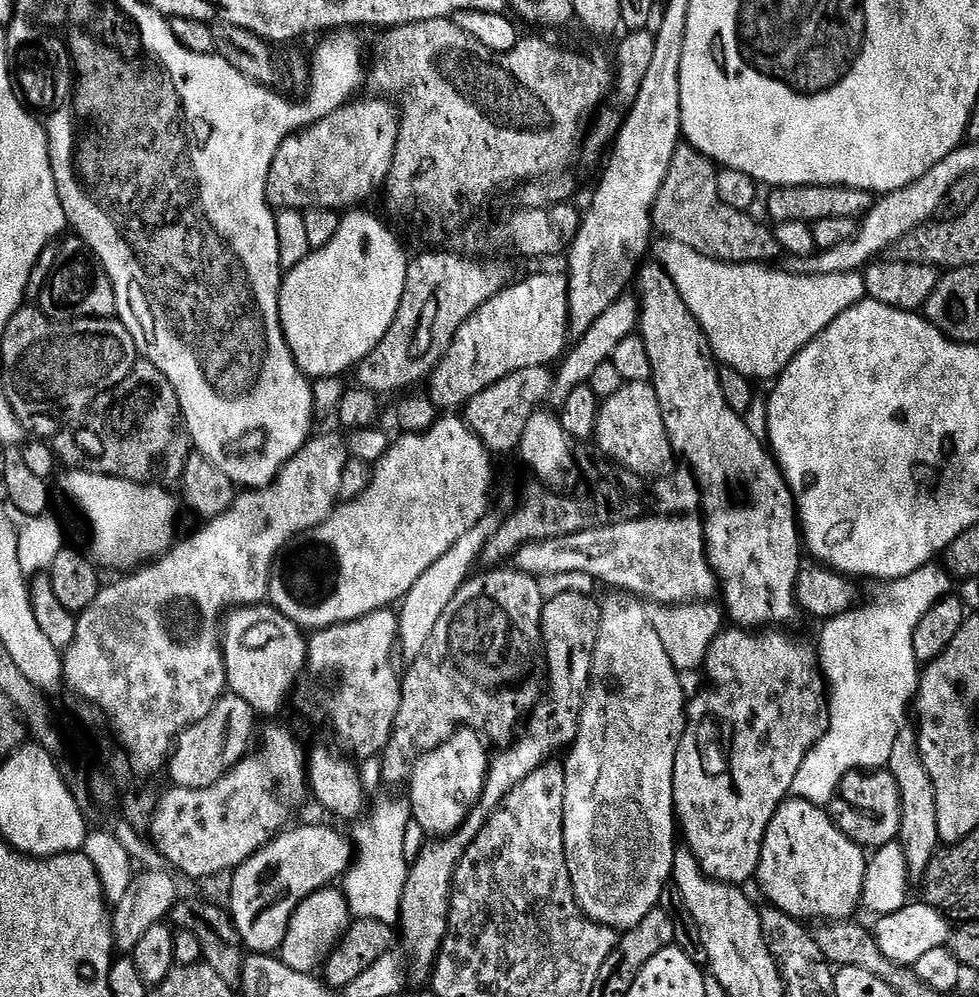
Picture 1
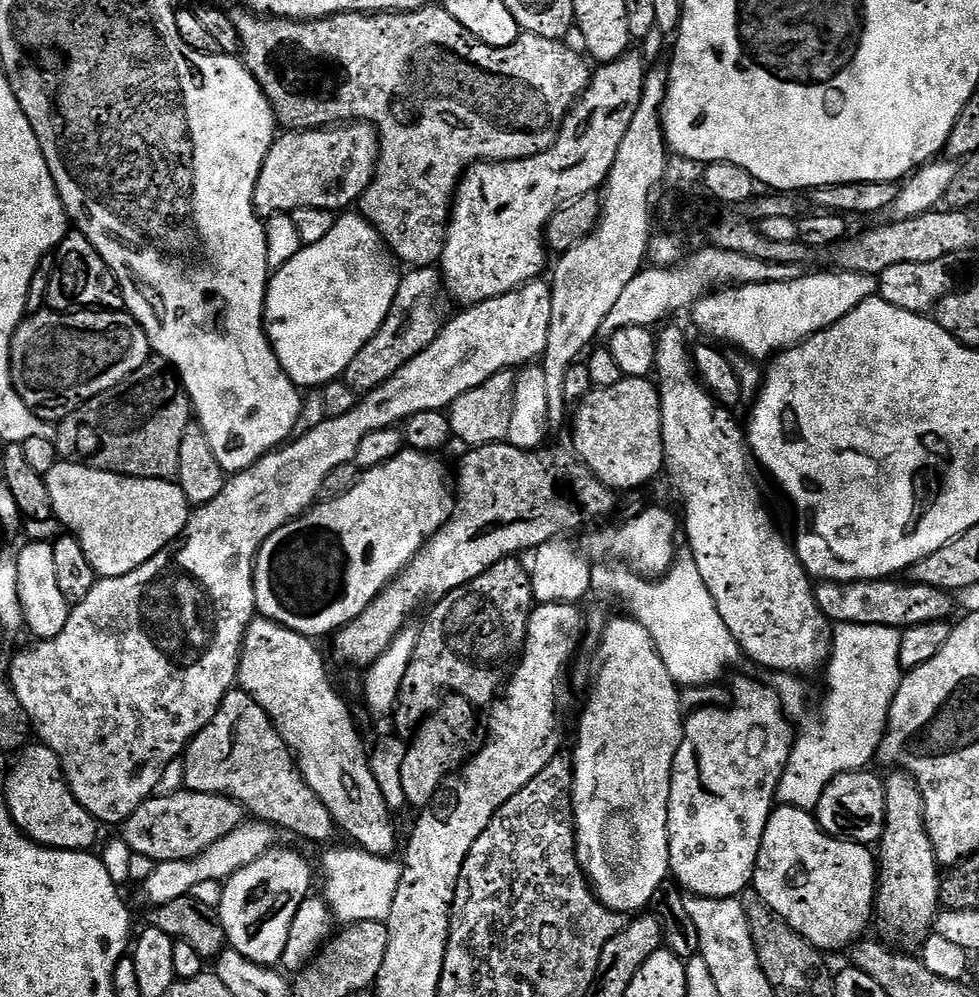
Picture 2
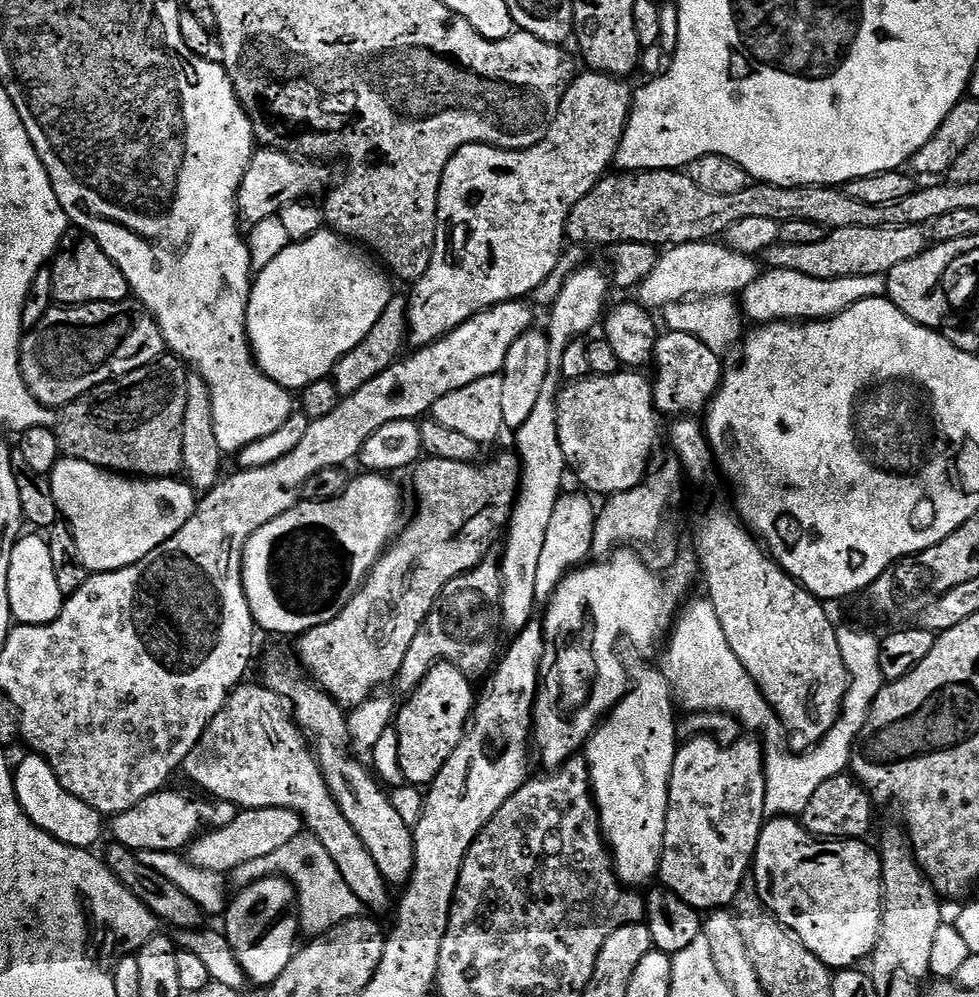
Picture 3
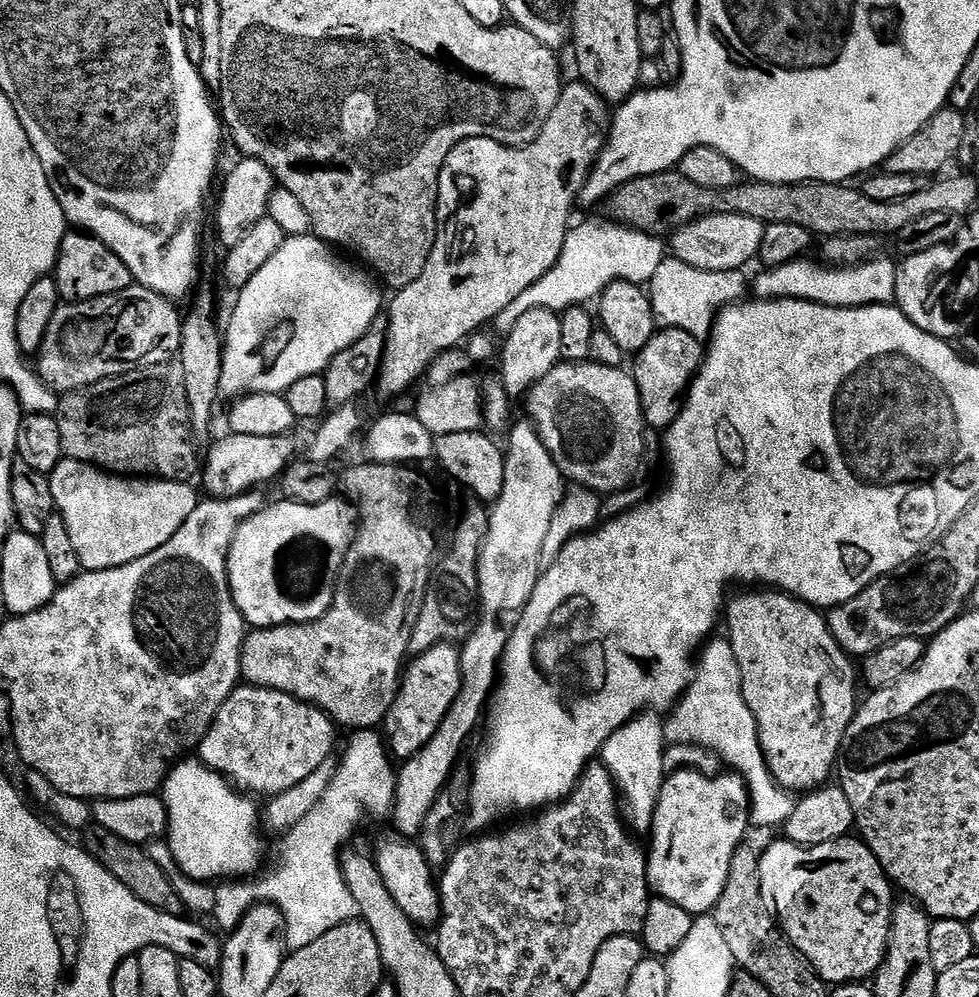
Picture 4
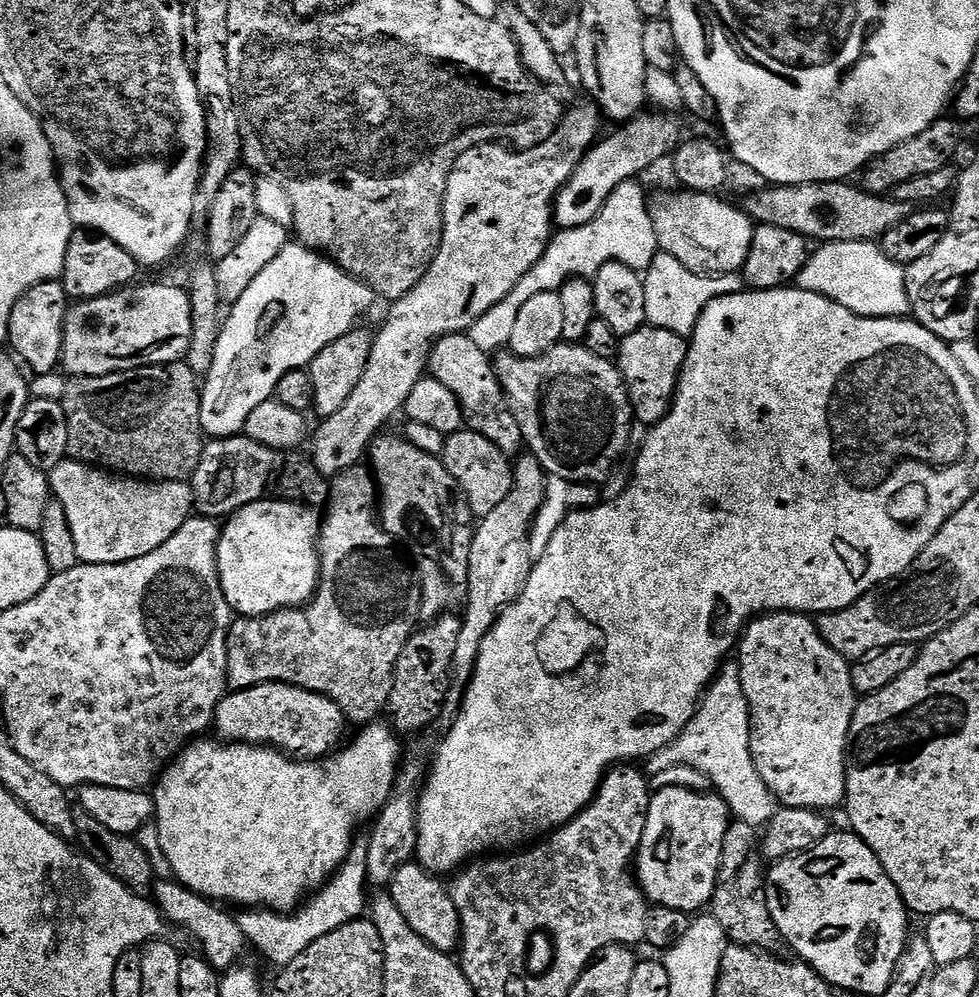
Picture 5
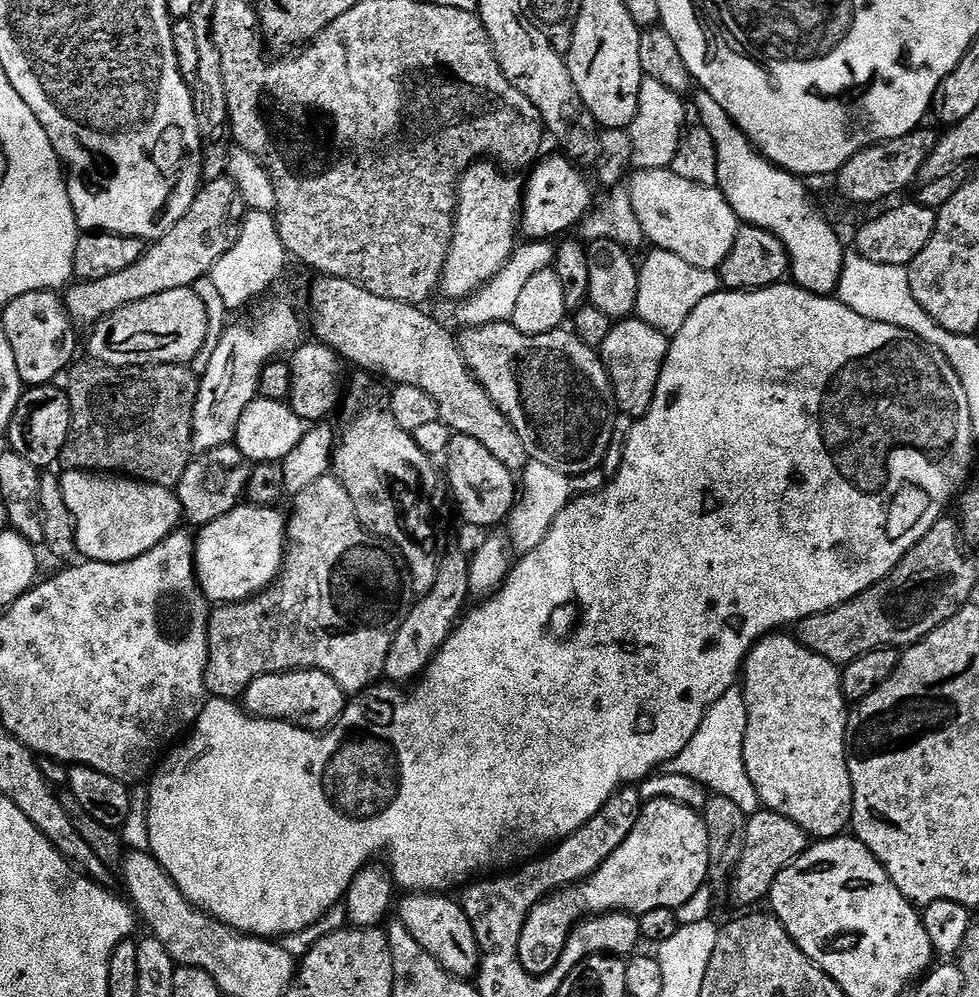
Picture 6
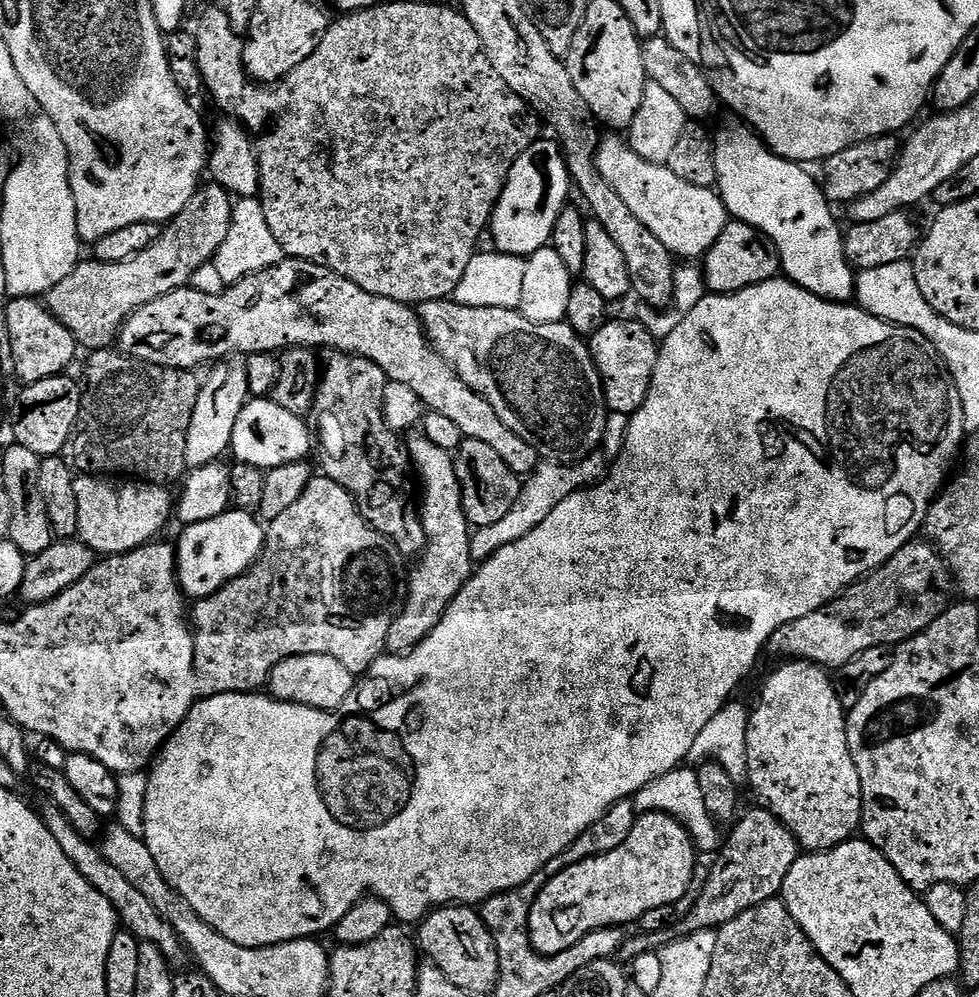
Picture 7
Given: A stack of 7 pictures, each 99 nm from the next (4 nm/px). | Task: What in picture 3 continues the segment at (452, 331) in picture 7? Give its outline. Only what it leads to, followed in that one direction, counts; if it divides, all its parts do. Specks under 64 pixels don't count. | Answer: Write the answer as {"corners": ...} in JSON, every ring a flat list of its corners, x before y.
{"corners":[[621,370,613,376,590,375,584,380,565,383,556,400,558,438,569,469,580,479,579,487,589,493,601,492,607,498,622,490,634,490,644,480,656,444,656,403,652,401,649,377,636,370]]}

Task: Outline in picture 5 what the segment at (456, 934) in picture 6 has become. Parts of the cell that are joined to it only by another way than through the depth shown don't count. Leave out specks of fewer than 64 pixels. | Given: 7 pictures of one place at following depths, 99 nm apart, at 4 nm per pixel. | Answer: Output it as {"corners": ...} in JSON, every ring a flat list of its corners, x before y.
{"corners":[[418,862,403,864,394,874,390,885,390,895,394,906,402,910,402,918,410,922,410,930,418,934,430,946,437,948,439,952,455,953,461,942,460,919,458,918,458,906,454,906,449,885,443,884,443,879,429,874]]}

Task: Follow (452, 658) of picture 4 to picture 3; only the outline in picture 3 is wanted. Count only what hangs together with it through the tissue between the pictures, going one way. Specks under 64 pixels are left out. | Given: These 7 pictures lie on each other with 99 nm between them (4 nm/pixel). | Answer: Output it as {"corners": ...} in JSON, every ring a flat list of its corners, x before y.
{"corners":[[439,663,434,665,422,678,422,682,407,697,405,704,399,705,394,717,394,727,398,736,398,759,405,781,413,786,427,786,446,766,446,758,454,754,458,742,462,742,476,706,477,693,472,692,473,681,458,666]]}

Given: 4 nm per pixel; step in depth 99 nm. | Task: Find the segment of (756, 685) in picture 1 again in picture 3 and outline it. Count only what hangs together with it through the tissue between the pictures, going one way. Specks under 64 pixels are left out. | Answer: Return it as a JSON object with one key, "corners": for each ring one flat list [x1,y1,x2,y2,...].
{"corners":[[711,735,698,736,687,742,681,743,676,749,674,766,668,783,668,813,666,814,666,834,664,835,664,849,660,855,660,870,658,880,663,887,669,888,682,902,686,902,691,908,697,910,724,910,735,901,740,888,745,887,747,878,750,876,750,869,753,867,756,858,756,847,758,838,766,823,766,774,764,773,764,754,759,743,752,740,740,738,736,744,724,747]]}

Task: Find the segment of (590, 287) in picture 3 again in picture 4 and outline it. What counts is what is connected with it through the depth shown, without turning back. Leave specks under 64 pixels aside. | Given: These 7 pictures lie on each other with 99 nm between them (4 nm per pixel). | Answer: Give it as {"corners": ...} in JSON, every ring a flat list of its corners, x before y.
{"corners":[[517,419,513,423,506,439,506,482,502,486,502,494,491,505,488,514,488,533,484,535,484,543,480,545,480,564,476,573,480,578,480,608,476,629,463,641,460,648,460,665,462,666,462,686,458,690,458,698,454,700,454,706,442,718,442,726,434,730,434,738,418,750,406,761,399,765,396,773,397,792,395,808,392,809,390,820,396,823,396,828,401,837,416,838,424,831,424,824,428,821,428,815,436,801,441,799,444,783,452,776,456,768,456,759,464,748,464,743,472,736,476,727,481,727,486,716,486,709,490,704,490,697,496,691,500,679,500,666,504,658,504,651,508,645,510,629,514,624,512,615,520,614,528,607,534,586,538,586,542,569,542,548,545,545,546,534,549,533,550,522,554,519,554,512,560,504,562,493,566,488,564,475,558,470,550,450,543,442,535,424,531,419]]}

